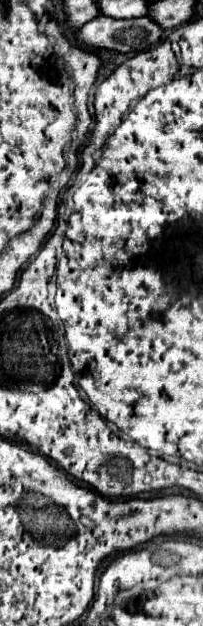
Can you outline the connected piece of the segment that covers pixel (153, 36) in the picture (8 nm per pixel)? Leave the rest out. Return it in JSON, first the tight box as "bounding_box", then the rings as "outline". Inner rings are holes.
{"bounding_box":[77,16,163,54],"outline":[[[99,16],[77,32],[77,38],[91,48],[107,48],[123,54],[149,50],[161,42],[161,36],[163,28],[149,16],[131,20]]]}

